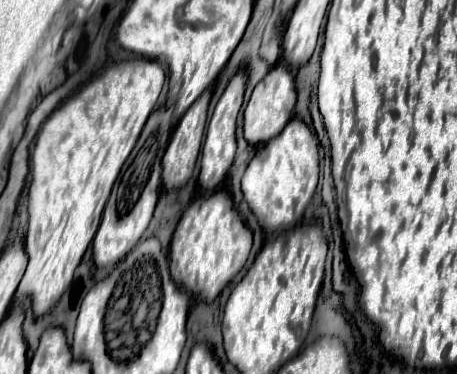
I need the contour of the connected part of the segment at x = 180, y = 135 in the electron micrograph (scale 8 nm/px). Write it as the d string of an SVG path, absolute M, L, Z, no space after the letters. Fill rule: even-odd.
M206 90L184 114L180 124L176 126L166 154L162 158L162 186L166 190L176 190L184 186L194 168L200 154L200 144L204 138L208 104L210 104L210 90Z

